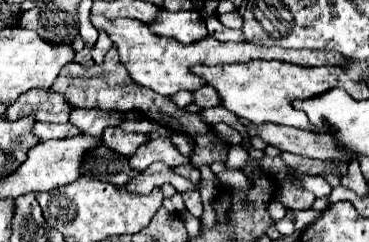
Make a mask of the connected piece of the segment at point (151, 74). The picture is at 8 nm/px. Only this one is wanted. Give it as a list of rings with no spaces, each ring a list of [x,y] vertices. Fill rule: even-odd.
[[[102,16],[92,18],[94,26],[102,28],[104,32],[108,32],[108,36],[112,38],[114,46],[120,48],[120,60],[126,66],[130,78],[134,82],[138,82],[140,86],[146,86],[162,96],[170,96],[178,90],[196,90],[198,86],[204,86],[202,78],[194,76],[190,72],[192,66],[196,64],[206,64],[206,66],[216,66],[216,64],[224,64],[224,62],[250,62],[250,60],[282,60],[282,62],[290,62],[290,64],[298,64],[298,66],[342,66],[344,58],[336,52],[328,52],[328,50],[286,50],[280,46],[256,46],[250,42],[220,42],[216,38],[206,38],[204,42],[194,42],[194,44],[182,44],[174,38],[164,38],[158,34],[152,34],[148,24],[134,20],[134,18],[118,18],[118,20],[108,20]]]

